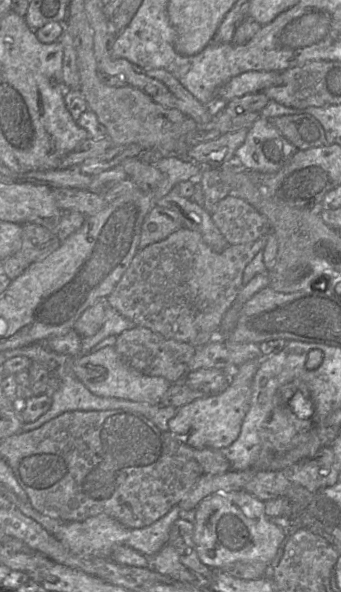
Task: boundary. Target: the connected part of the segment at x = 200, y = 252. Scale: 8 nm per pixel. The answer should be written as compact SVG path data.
M182 227L164 240L138 250L121 280L106 298L106 303L134 322L136 327L145 327L167 339L199 348L217 337L224 315L244 287L242 276L246 266L264 249L267 240L268 235L264 235L251 243L229 245L218 253L204 242L199 232Z

